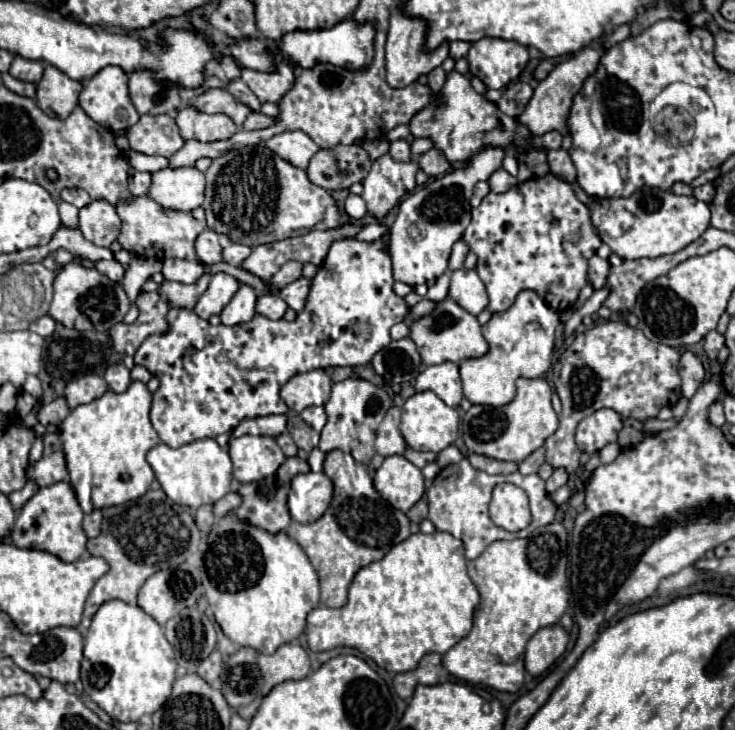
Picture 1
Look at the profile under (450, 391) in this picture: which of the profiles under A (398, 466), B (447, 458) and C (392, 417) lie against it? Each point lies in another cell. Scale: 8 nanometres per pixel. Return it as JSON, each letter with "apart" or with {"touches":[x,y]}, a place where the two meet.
{"A":"apart","B":"apart","C":"apart"}

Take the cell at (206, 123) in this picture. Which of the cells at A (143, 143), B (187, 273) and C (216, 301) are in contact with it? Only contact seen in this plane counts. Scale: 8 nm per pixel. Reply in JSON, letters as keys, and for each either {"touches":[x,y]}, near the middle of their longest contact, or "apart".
{"A":{"touches":[179,130]},"B":"apart","C":"apart"}

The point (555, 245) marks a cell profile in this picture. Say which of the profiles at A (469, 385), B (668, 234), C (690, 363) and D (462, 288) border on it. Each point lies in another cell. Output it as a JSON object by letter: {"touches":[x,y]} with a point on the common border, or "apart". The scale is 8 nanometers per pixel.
{"A":{"touches":[537,293]},"B":{"touches":[595,226]},"C":"apart","D":{"touches":[483,285]}}

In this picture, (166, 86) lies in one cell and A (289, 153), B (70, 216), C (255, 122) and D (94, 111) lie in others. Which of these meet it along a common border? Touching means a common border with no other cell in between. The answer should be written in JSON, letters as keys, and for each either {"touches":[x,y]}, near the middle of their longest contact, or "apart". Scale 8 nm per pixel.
{"A":"apart","B":"apart","C":"apart","D":{"touches":[129,96]}}

